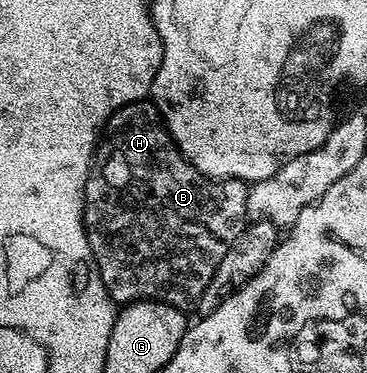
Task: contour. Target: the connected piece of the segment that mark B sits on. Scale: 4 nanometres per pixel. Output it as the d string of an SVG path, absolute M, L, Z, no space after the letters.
M189 160L184 162L182 169L178 169L178 161L174 161L174 173L166 173L166 169L162 169L162 173L154 173L154 181L134 181L134 177L138 177L138 173L134 173L134 169L106 169L106 173L102 173L102 181L93 181L91 177L86 181L86 203L84 206L86 234L90 240L90 250L94 253L98 270L104 279L104 287L109 291L110 298L115 303L165 301L168 305L179 307L197 306L216 271L216 267L220 263L220 259L224 259L226 252L234 246L234 240L242 234L242 230L248 224L251 186L247 182L237 179L214 179L209 181L194 168Z

